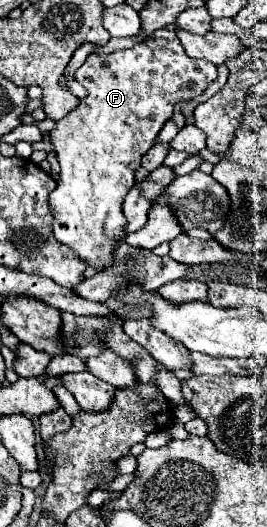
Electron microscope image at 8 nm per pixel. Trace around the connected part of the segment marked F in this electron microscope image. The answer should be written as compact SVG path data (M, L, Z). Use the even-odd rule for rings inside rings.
M158 29L158 31L152 33L146 41L142 41L142 43L130 47L130 49L114 51L114 53L108 53L108 55L90 55L90 57L84 61L84 65L76 69L76 79L80 81L82 87L86 87L88 95L82 97L80 103L78 103L68 115L64 115L62 119L54 121L56 127L50 131L50 141L52 141L54 149L56 149L58 163L60 163L60 179L58 179L56 189L50 193L50 207L52 207L54 217L56 217L52 229L54 229L54 237L56 237L58 241L70 245L72 251L74 251L78 257L86 259L86 263L92 265L92 267L104 269L104 267L112 261L112 249L114 249L114 243L112 243L112 241L114 241L114 237L124 237L124 235L122 235L122 225L126 225L126 223L124 223L124 213L122 213L122 201L124 201L126 193L130 191L130 187L134 187L134 183L136 183L134 171L140 167L140 157L156 143L156 137L158 137L162 125L172 117L172 111L174 111L176 103L182 101L182 99L200 97L200 95L206 91L208 83L212 83L216 77L218 77L216 65L186 57L186 55L184 55L184 49L182 49L182 45L180 45L180 41L178 41L178 37L176 37L176 33L174 33L174 31L168 31L168 29Z

